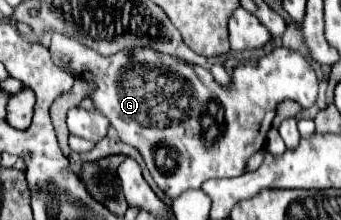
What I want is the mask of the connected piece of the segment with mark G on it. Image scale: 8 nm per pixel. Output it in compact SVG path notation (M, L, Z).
M52 35L50 53L58 67L94 85L90 93L94 109L108 117L124 143L134 145L142 153L154 181L170 197L178 197L188 189L200 189L212 177L238 177L246 173L248 159L266 143L276 107L291 99L302 108L310 108L318 95L313 68L298 51L285 47L272 50L256 67L236 67L230 89L222 89L208 69L190 65L178 57L166 57L166 53L154 53L154 49L132 49L130 53L114 53L106 59L98 57L98 63L74 63L74 49L68 47L68 37Z

